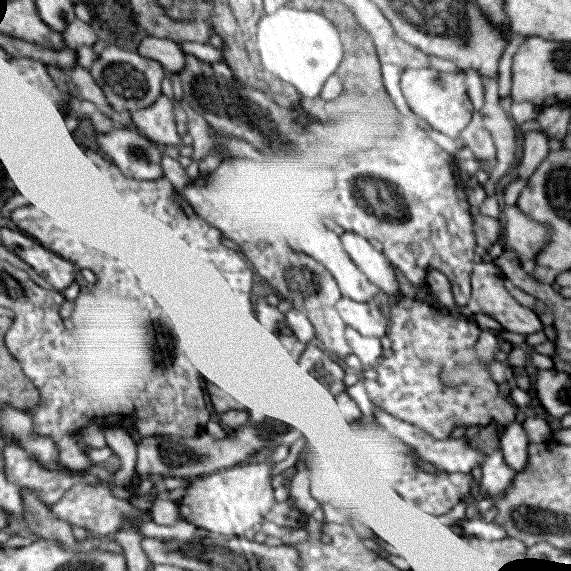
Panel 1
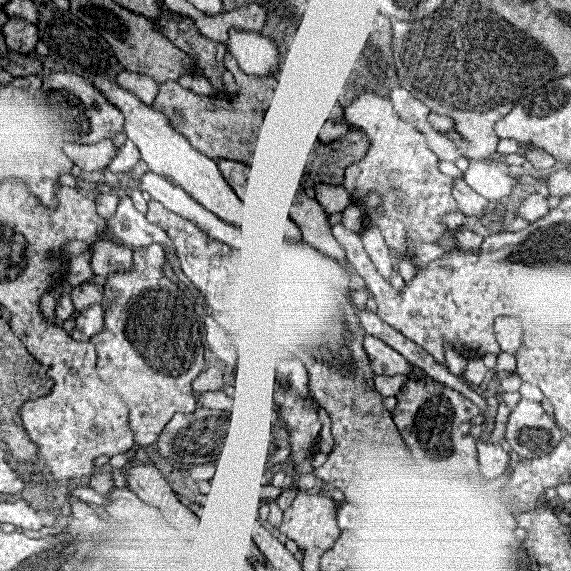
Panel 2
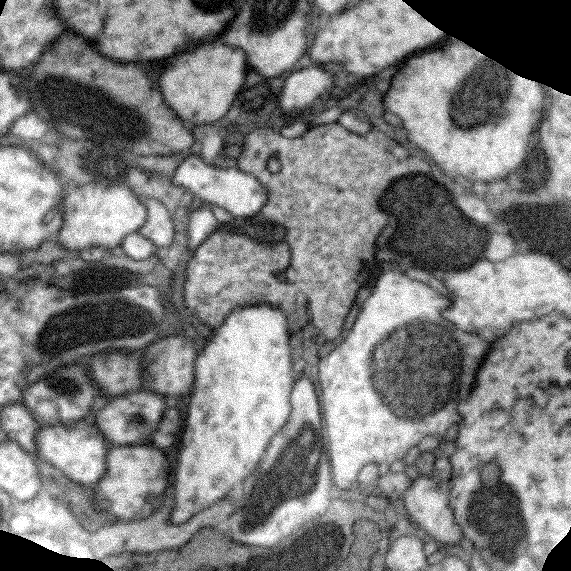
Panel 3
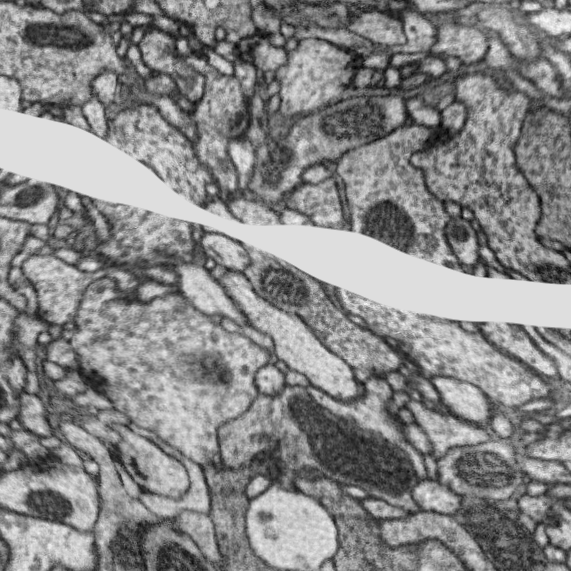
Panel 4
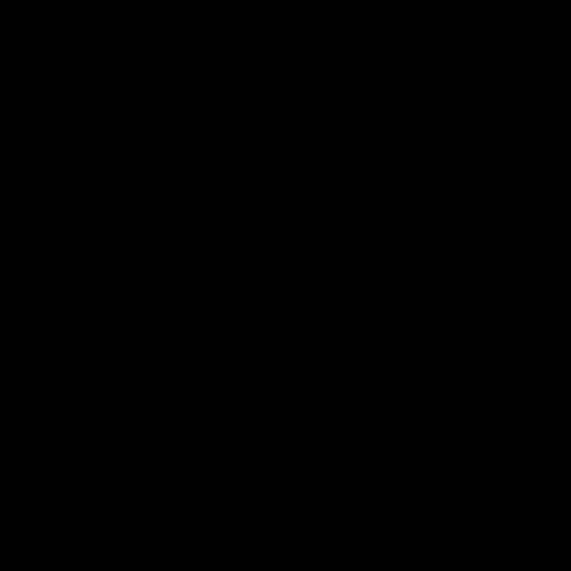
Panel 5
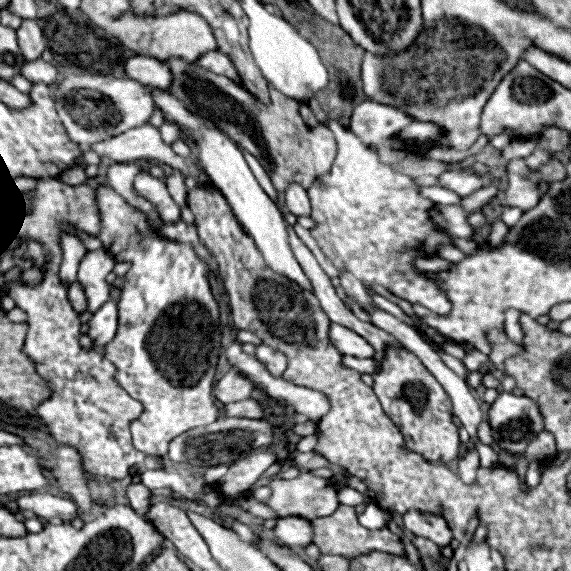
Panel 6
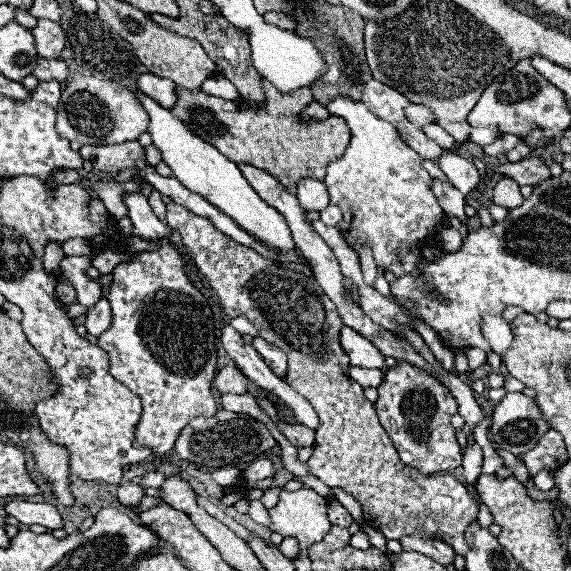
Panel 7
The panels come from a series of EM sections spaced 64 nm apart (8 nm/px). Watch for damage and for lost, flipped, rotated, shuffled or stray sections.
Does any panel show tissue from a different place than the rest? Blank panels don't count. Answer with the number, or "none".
3

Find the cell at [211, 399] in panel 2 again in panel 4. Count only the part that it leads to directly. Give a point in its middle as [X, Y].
[314, 173]

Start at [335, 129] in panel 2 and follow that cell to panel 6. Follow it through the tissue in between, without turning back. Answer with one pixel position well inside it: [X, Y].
[310, 121]

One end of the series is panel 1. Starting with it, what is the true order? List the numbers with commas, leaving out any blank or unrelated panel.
1, 4, 6, 7, 2

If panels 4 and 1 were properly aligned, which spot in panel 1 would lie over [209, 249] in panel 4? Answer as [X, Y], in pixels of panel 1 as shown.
[378, 323]

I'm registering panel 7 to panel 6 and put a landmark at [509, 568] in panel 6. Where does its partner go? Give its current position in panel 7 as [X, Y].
[518, 570]

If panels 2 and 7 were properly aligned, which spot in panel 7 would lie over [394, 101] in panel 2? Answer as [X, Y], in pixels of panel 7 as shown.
[366, 94]

